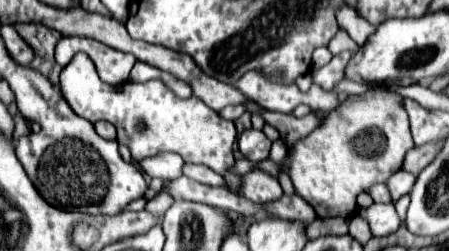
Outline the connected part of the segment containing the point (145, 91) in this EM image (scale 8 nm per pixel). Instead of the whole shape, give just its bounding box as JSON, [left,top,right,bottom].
[60,53,240,187]

